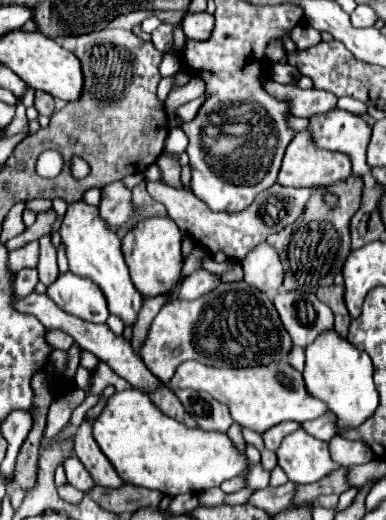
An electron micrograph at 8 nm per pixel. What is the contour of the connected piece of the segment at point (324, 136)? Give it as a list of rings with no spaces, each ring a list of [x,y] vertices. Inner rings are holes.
[[[334,108],[328,114],[310,118],[310,132],[324,150],[342,152],[352,158],[356,174],[366,174],[366,146],[370,142],[370,126],[362,116]]]

